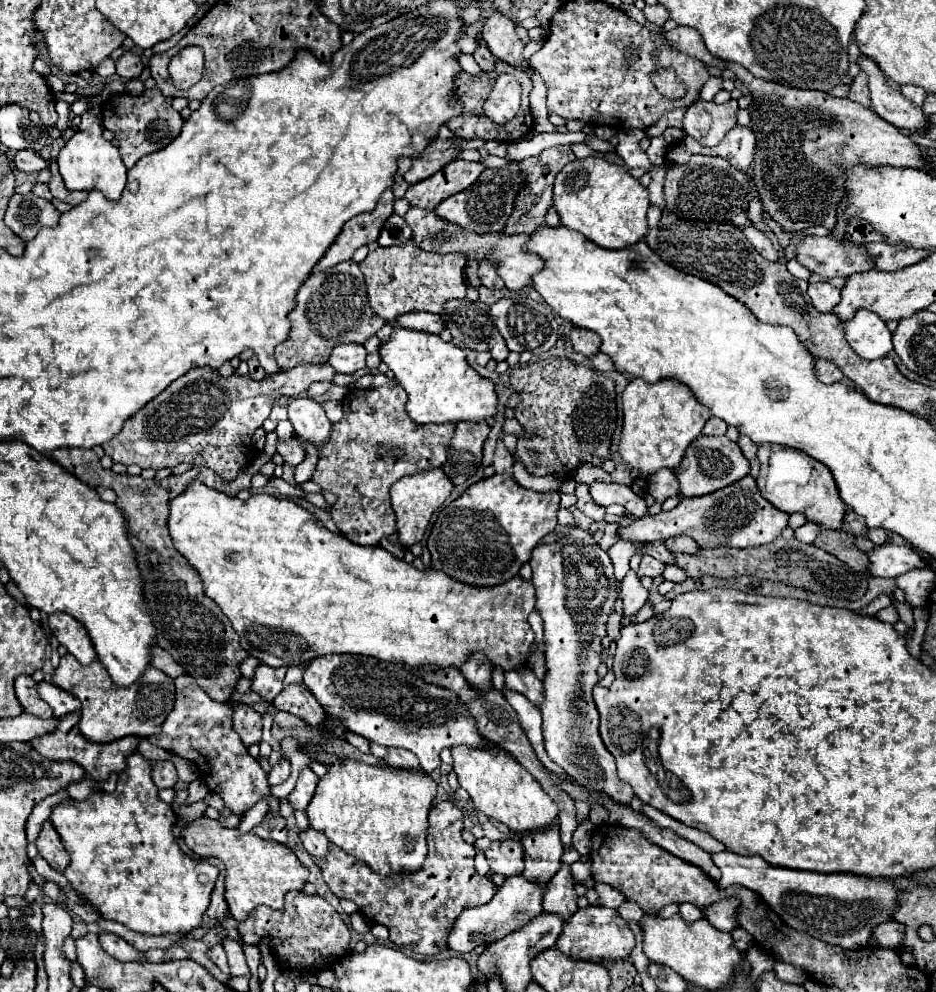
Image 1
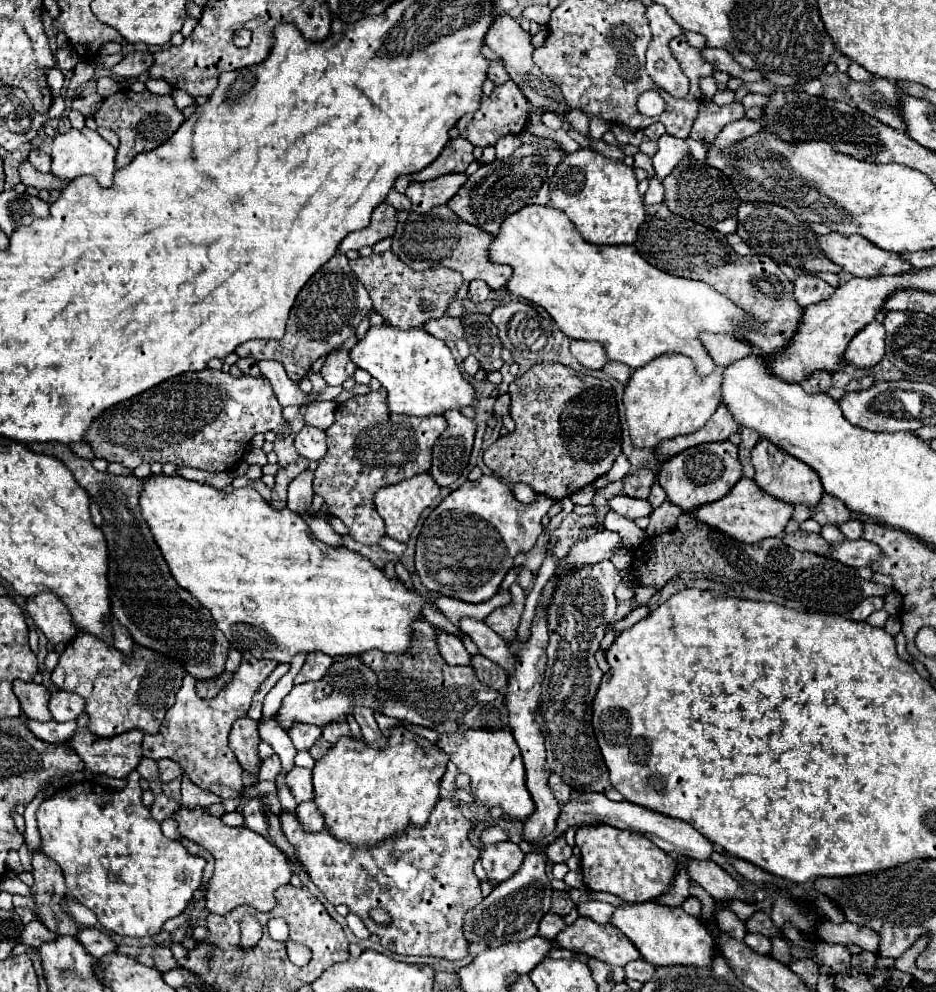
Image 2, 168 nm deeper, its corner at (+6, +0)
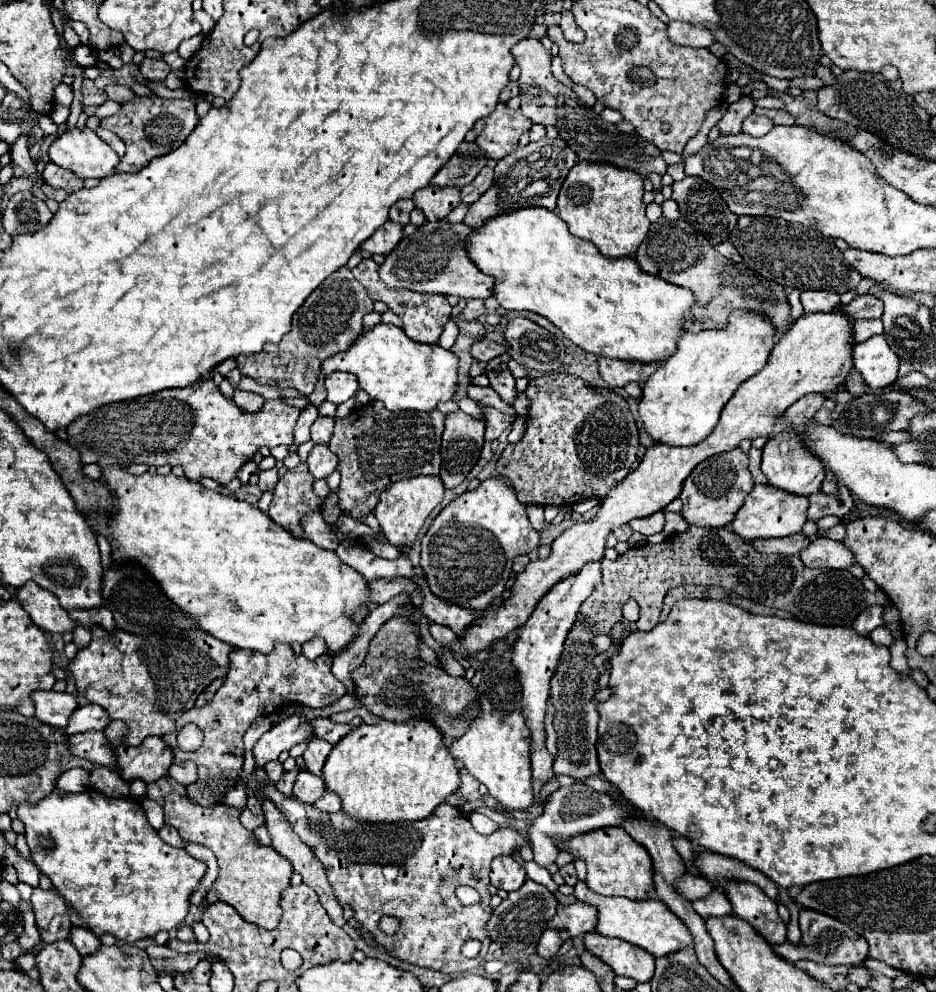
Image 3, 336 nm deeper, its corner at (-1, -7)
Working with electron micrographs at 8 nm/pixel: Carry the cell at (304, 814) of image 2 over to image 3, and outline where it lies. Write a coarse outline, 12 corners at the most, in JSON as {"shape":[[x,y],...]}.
{"shape":[[334,792],[314,804],[324,812],[340,812],[340,798]]}

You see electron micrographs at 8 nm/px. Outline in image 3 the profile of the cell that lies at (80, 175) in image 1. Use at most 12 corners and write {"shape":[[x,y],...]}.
{"shape":[[88,128],[52,142],[54,164],[82,180],[106,178],[120,156]]}

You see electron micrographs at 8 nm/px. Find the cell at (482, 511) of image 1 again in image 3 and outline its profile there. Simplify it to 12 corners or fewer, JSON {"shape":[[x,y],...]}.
{"shape":[[502,478],[454,498],[422,538],[434,596],[480,612],[538,546]]}

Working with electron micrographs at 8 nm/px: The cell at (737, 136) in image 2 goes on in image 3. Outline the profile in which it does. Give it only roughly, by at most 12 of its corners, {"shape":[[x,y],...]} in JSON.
{"shape":[[748,116],[742,132],[764,136],[774,126],[766,116]]}

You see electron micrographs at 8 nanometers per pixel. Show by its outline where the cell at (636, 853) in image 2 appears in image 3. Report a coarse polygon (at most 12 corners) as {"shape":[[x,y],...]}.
{"shape":[[624,828],[564,842],[596,894],[648,900],[652,860]]}

